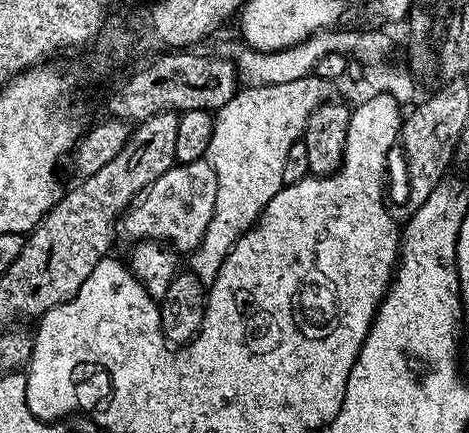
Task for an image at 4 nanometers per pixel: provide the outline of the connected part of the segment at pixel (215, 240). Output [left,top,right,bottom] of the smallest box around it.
[190,72,336,284]

